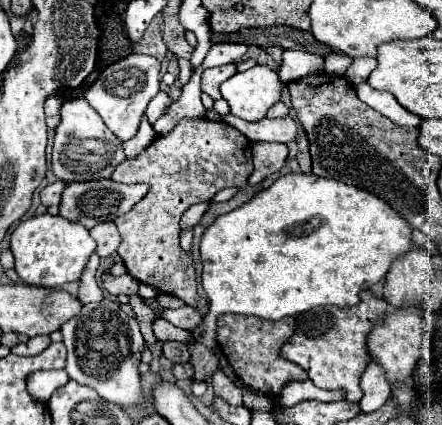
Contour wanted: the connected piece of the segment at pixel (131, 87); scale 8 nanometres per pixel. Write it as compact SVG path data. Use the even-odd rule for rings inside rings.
M128 55L112 65L108 65L100 77L88 87L84 93L84 99L90 103L90 107L102 117L106 127L120 137L122 141L128 141L136 135L140 127L140 119L148 107L148 103L158 95L160 87L160 61L150 55Z

